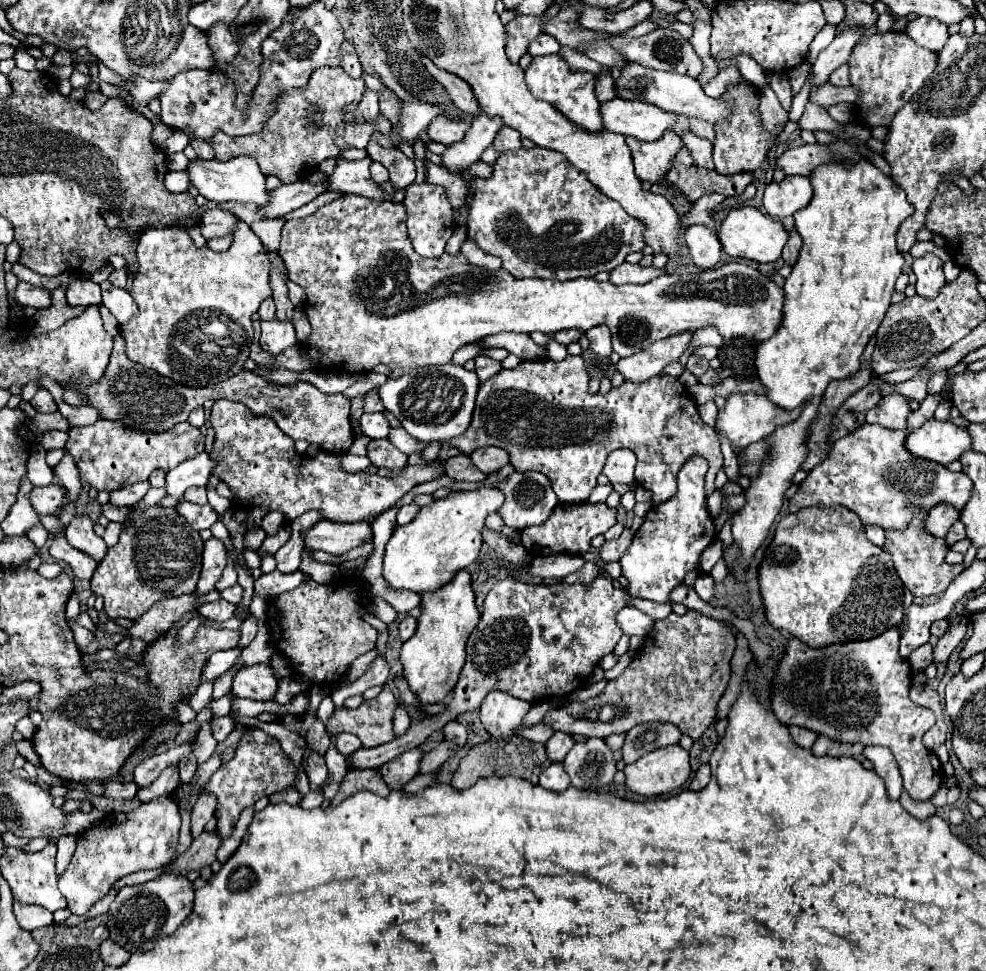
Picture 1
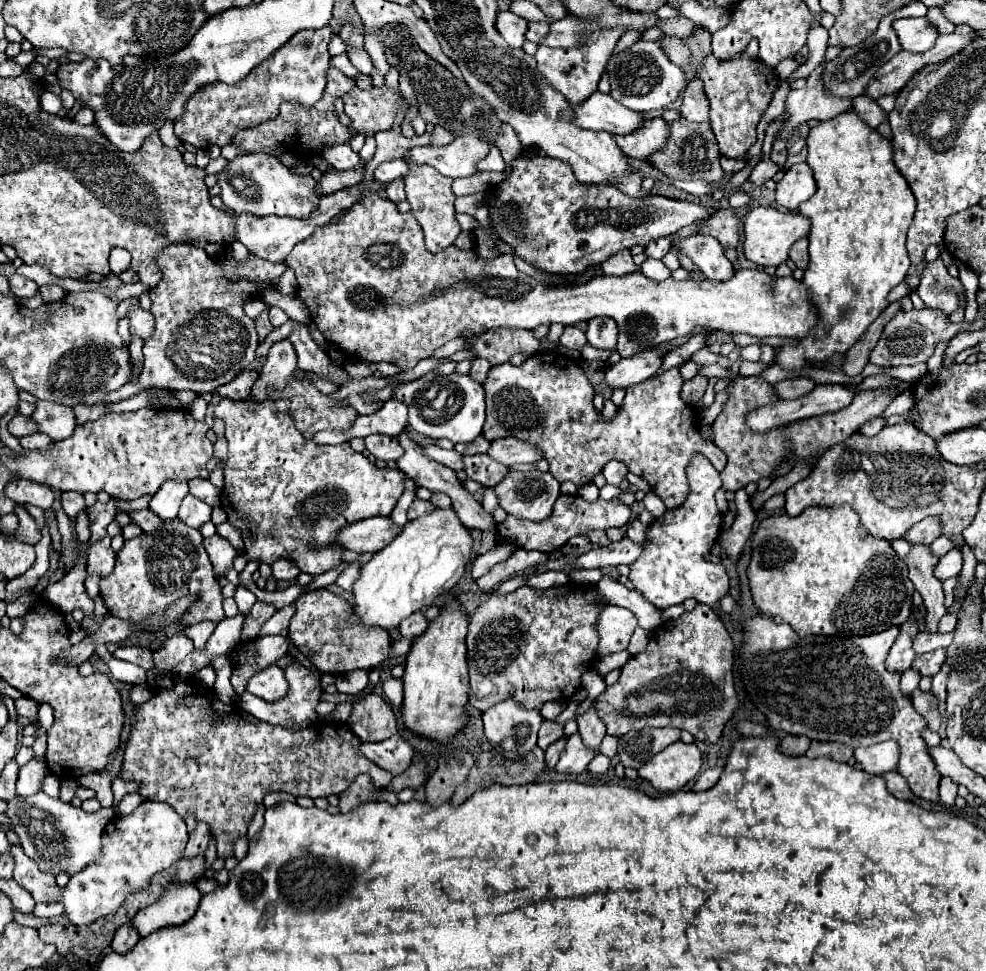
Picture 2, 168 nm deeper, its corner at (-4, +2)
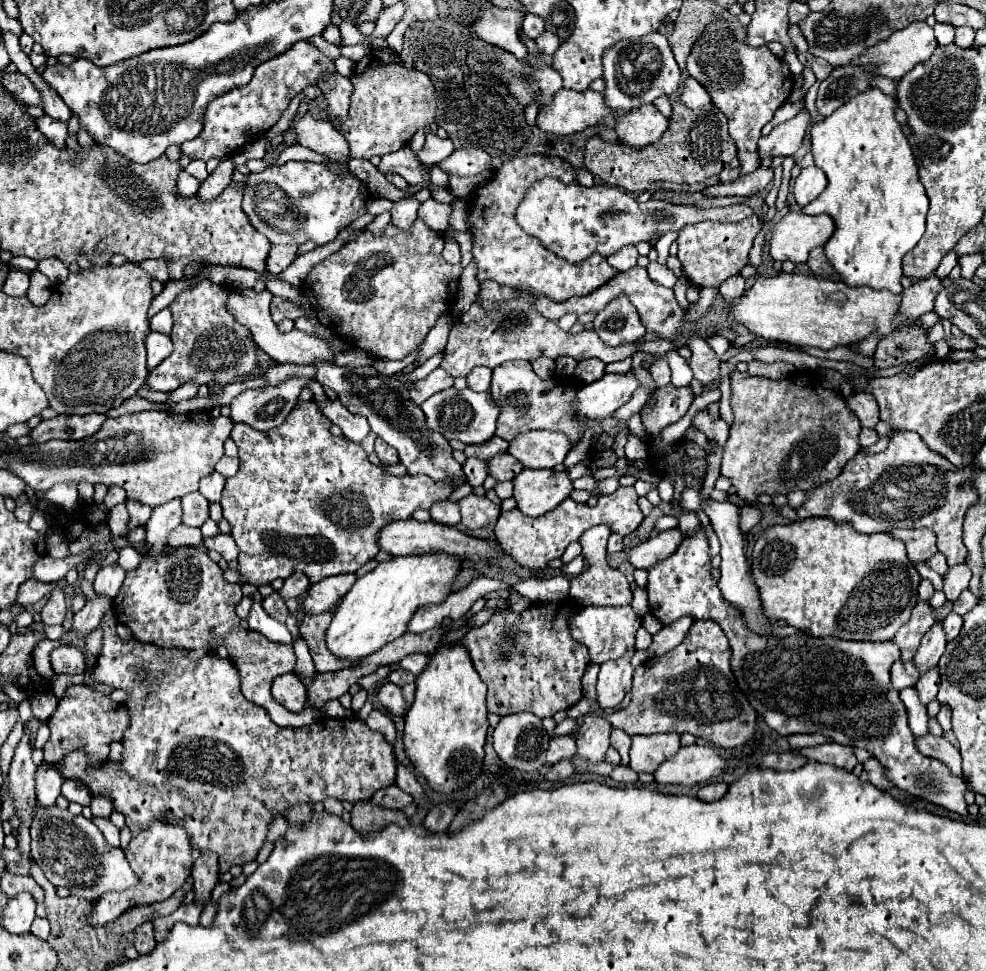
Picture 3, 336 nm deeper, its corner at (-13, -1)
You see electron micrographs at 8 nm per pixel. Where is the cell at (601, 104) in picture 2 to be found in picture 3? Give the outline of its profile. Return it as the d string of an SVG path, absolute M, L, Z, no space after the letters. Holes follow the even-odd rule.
M560 89L554 95L554 101L540 109L538 127L554 135L570 135L598 125L612 113L612 107L604 103L602 93L596 93L592 89L584 93Z

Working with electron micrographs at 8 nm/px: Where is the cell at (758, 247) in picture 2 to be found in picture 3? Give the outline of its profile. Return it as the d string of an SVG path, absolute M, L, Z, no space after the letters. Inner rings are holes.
M788 211L776 225L768 243L768 255L774 261L806 263L808 251L824 245L834 233L834 221L828 215L810 217Z

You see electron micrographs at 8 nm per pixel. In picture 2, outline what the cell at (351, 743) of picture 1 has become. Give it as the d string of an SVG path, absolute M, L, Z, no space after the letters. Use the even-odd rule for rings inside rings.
M393 736L393 738L387 738L383 742L375 742L375 744L363 742L361 752L371 762L375 762L379 768L391 772L393 776L403 774L409 768L411 758L413 758L411 746L401 736Z

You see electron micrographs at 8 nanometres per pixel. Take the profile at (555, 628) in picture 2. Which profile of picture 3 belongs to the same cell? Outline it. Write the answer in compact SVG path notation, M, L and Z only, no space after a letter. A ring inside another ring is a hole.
M574 599L534 603L522 613L516 613L508 607L504 611L496 611L488 623L472 627L466 633L462 645L468 649L474 669L488 687L486 707L490 713L504 717L510 713L530 711L536 717L544 719L552 717L560 709L572 707L582 697L582 675L590 665L590 659L588 659L588 649L584 649L582 643L576 643L576 639L572 639L570 635L572 615L576 615L576 611L580 609L582 605L578 605Z

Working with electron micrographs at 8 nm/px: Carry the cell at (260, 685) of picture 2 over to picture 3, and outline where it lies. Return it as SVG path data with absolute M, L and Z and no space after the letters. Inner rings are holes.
M280 675L272 683L272 697L288 711L302 711L306 705L306 687L298 675Z

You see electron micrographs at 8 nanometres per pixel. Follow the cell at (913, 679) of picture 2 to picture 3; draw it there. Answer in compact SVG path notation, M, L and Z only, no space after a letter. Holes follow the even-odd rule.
M908 687L908 689L902 689L900 691L900 699L904 701L906 705L906 711L908 711L908 721L910 721L910 729L916 737L924 737L928 735L928 713L926 713L926 707L920 703L920 697L916 695L916 689L914 687Z

